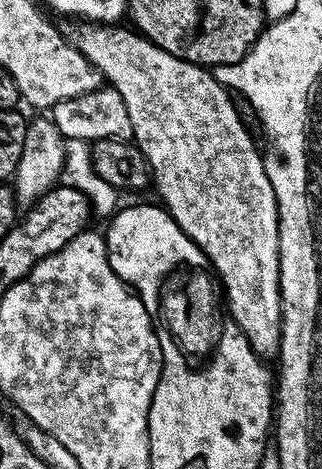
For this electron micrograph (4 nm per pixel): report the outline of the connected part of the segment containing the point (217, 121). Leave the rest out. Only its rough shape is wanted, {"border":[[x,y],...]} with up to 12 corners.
{"border":[[121,25],[73,47],[127,105],[228,318],[281,350],[279,213],[230,92]]}

